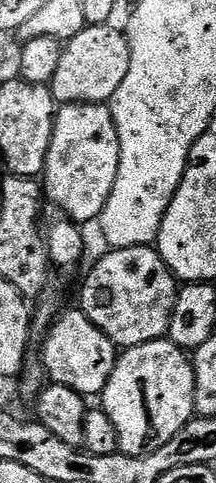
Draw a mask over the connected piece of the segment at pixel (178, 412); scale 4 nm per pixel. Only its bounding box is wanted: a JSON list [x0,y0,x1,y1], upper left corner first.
[101,340,195,456]

